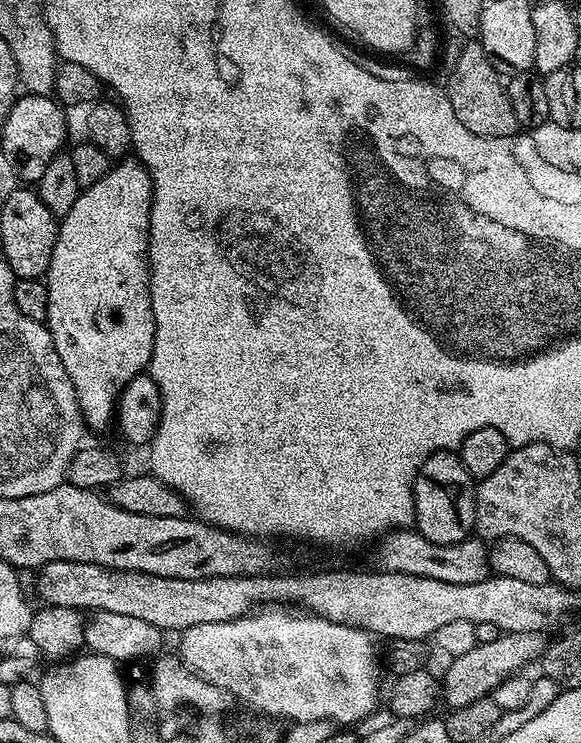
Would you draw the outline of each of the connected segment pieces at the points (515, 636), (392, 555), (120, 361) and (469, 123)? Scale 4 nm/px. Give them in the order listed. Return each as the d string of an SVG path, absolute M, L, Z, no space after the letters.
M509 632L503 633L493 642L476 644L469 653L453 657L444 676L441 679L441 699L447 703L449 709L468 706L470 703L483 700L491 695L493 689L497 688L502 681L509 676L517 675L523 668L522 666L537 661L543 655L546 647L545 635L541 632Z
M392 530L379 537L376 548L377 569L398 574L414 574L418 578L438 578L438 582L454 582L458 586L470 586L470 582L482 582L490 575L488 566L489 545L479 538L469 538L453 544L435 544L415 530Z
M135 158L113 163L106 178L83 189L80 197L59 221L54 254L50 258L48 286L48 318L46 327L54 338L54 350L70 374L74 394L78 398L85 425L104 432L114 424L116 402L120 391L141 375L152 363L154 350L154 314L152 295L148 289L148 227L152 205L152 179L144 165Z
M472 38L464 42L456 61L452 64L446 91L450 98L450 106L454 106L454 114L458 114L458 122L462 122L462 126L466 126L470 134L488 136L492 140L517 135L518 125L514 118L514 106L510 106L508 89L505 81L500 81L499 74L501 75L497 65L486 54L479 39Z

